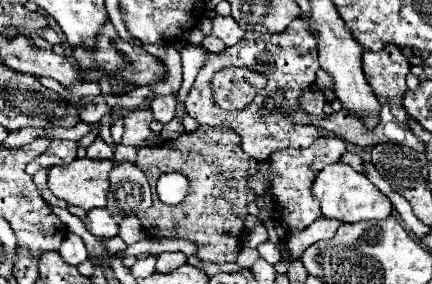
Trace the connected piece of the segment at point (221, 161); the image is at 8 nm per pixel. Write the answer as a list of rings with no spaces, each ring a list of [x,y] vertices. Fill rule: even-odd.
[[[200,126],[196,132],[180,134],[176,140],[168,140],[168,142],[160,144],[160,146],[140,148],[138,156],[136,156],[136,164],[146,174],[148,182],[152,186],[152,192],[154,192],[152,208],[138,214],[138,218],[140,218],[140,222],[142,222],[148,236],[190,240],[190,242],[194,242],[198,246],[196,256],[200,260],[210,260],[210,262],[234,262],[236,260],[236,256],[240,252],[242,230],[244,230],[242,218],[248,214],[246,206],[256,198],[256,194],[246,184],[246,176],[252,174],[258,164],[256,164],[256,160],[252,160],[252,158],[248,158],[244,154],[244,150],[240,148],[240,136],[234,130],[214,128],[214,126]],[[164,172],[182,172],[190,180],[190,192],[184,198],[184,202],[180,202],[178,206],[166,206],[156,198],[156,180]]]

